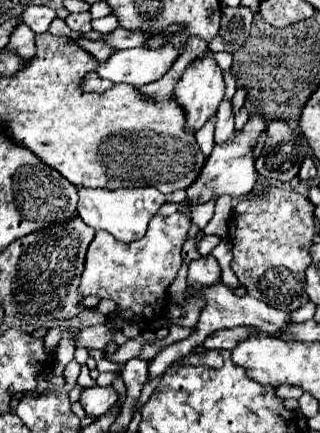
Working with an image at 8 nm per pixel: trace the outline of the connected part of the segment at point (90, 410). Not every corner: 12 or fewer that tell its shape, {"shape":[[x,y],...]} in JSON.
{"shape":[[89,387],[79,403],[87,415],[101,417],[117,403],[113,387]]}

